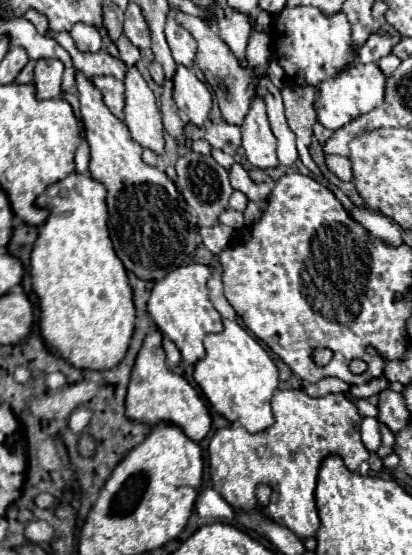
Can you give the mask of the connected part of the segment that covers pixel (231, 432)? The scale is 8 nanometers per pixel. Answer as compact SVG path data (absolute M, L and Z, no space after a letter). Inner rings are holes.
M279 390L275 392L271 400L275 424L263 432L251 434L247 432L241 424L231 424L227 428L221 428L215 432L215 436L209 442L209 470L211 470L211 480L219 494L239 510L251 510L257 506L255 500L255 488L259 484L269 484L273 488L269 506L267 506L267 516L293 530L299 538L309 538L315 536L319 530L319 514L317 514L317 504L315 504L315 486L317 486L317 472L321 466L321 460L325 456L337 454L343 458L345 466L355 472L361 462L369 460L369 450L361 444L361 414L357 412L357 406L345 396L345 394L327 394L321 398L311 398L303 390Z

